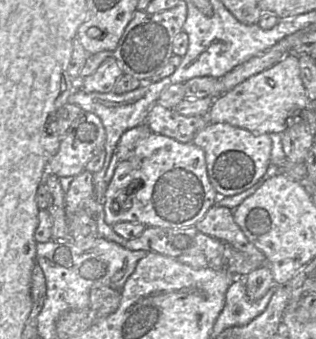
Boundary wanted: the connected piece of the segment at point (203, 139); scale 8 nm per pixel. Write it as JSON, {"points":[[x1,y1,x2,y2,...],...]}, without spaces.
{"points":[[209,123,196,134,192,143,204,150,209,180,219,196,236,195,250,188,266,173,271,163,272,140,268,134,255,134,228,123]]}

